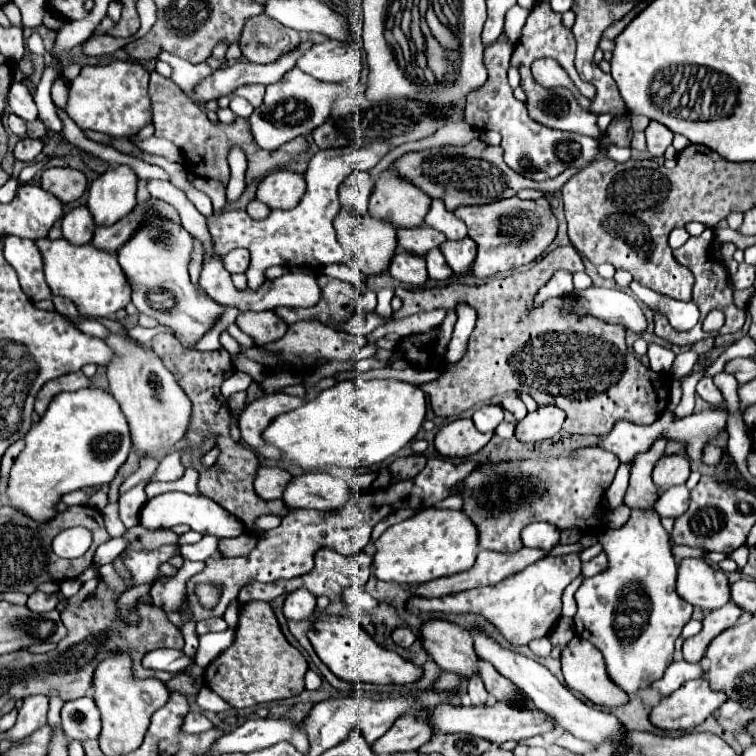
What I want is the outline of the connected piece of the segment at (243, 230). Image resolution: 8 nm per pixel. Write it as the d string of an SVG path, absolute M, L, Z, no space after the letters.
M373 142L366 148L338 148L316 152L306 170L306 192L294 208L270 210L268 218L264 220L252 220L246 210L222 210L208 216L206 224L212 236L212 254L222 258L234 248L248 248L251 262L245 275L249 290L260 287L264 282L264 272L270 266L306 266L310 270L318 270L328 264L352 266L352 256L346 256L344 248L336 240L332 226L332 220L340 210L338 186L348 178L350 170L374 168L388 154L388 150L388 142Z

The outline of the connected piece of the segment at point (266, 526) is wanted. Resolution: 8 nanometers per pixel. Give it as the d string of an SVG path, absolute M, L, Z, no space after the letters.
M260 516L258 520L254 520L254 530L272 530L280 524L278 516Z

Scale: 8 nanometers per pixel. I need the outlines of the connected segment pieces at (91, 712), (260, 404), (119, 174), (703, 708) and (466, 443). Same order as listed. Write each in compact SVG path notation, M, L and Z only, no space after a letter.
M90 696L64 702L62 706L62 730L68 738L88 740L100 734L100 712Z
M284 392L268 394L264 398L254 400L240 414L240 434L242 434L242 440L250 448L254 448L260 456L264 456L266 460L280 460L282 452L278 448L274 448L274 446L266 446L266 442L262 438L262 432L270 424L270 420L274 420L276 416L280 416L284 412L290 412L290 410L298 408L300 404L302 404L300 398L288 396Z
M110 166L88 190L88 206L98 226L110 226L136 206L136 172L126 166Z
M688 680L654 706L650 720L664 730L688 730L702 724L726 700L728 696L712 690L708 680Z
M458 418L440 428L440 432L434 438L434 448L442 456L464 458L482 450L490 442L490 438L492 434L478 432L470 418Z

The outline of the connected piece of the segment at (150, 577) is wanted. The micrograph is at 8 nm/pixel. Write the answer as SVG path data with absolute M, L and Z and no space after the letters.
M160 546L158 550L126 550L122 552L122 562L128 570L130 582L134 586L142 584L154 584L158 580L158 568L164 564L168 558L178 554L178 546Z

